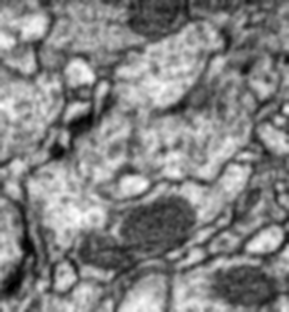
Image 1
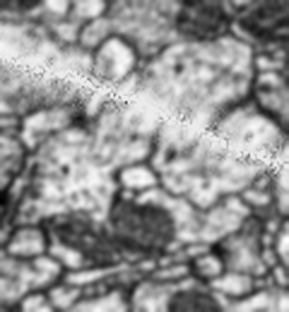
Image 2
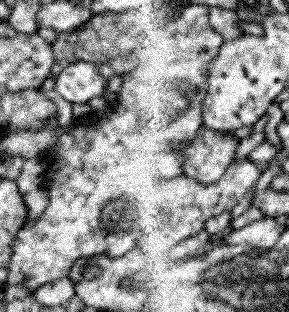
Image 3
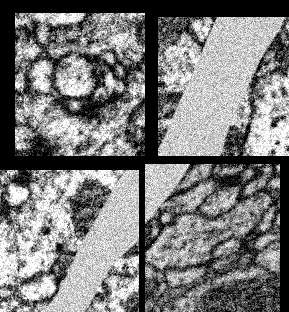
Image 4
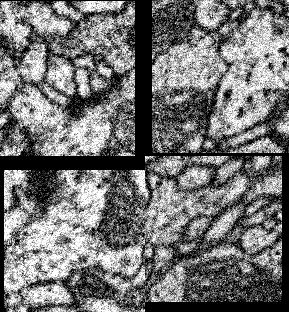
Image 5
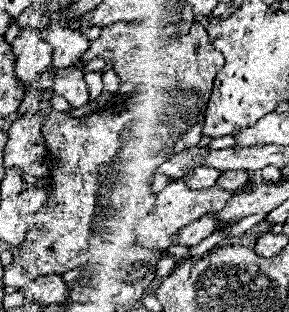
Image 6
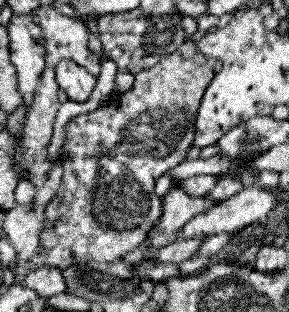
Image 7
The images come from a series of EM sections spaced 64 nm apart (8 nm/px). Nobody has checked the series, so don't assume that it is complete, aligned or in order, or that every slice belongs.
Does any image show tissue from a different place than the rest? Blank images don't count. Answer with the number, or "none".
none

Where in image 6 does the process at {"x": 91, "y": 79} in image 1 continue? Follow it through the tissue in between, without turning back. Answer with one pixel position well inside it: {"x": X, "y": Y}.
{"x": 69, "y": 83}

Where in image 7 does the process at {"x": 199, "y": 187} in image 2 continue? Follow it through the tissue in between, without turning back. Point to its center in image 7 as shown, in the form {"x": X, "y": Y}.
{"x": 197, "y": 187}

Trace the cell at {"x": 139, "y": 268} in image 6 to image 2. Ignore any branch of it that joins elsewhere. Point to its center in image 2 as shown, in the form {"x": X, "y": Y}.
{"x": 78, "y": 242}

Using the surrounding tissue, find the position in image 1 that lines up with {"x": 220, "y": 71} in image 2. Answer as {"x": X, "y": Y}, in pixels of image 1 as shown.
{"x": 196, "y": 56}

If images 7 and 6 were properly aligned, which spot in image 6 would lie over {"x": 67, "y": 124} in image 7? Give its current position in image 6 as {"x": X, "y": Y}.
{"x": 61, "y": 129}

